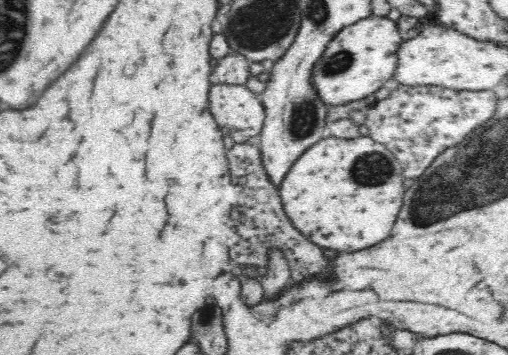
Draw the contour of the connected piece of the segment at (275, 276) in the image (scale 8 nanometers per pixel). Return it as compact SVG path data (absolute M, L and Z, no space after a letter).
M272 248L269 251L269 260L266 274L259 282L264 288L264 299L275 298L280 291L291 284L290 266L286 264L286 256L282 256L280 248Z

